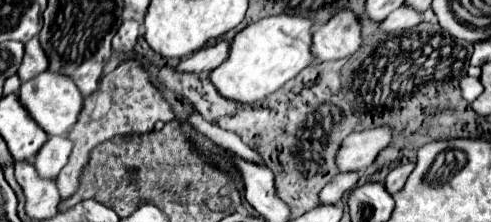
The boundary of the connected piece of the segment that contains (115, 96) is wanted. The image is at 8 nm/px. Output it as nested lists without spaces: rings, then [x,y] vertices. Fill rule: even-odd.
[[[133,59],[121,63],[113,73],[105,75],[99,83],[99,89],[85,99],[83,109],[79,113],[79,119],[67,135],[73,141],[73,151],[69,155],[69,163],[55,177],[55,183],[57,183],[57,189],[59,189],[61,197],[69,197],[69,195],[75,193],[75,189],[79,185],[79,173],[85,167],[85,163],[89,159],[89,153],[95,145],[99,145],[107,139],[113,139],[117,135],[145,135],[145,133],[151,133],[153,125],[155,125],[154,130],[159,131],[164,126],[162,121],[167,123],[171,119],[173,119],[171,107],[163,99],[163,95],[153,87],[153,83],[149,81],[149,73],[143,71],[139,67],[139,63],[133,61]]]

